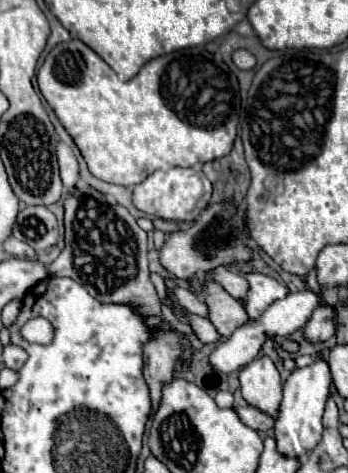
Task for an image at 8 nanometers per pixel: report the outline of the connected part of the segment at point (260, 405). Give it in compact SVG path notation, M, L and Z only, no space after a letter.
M268 355L256 357L244 369L240 369L238 379L242 397L252 407L270 415L278 415L278 407L282 401L282 381Z

